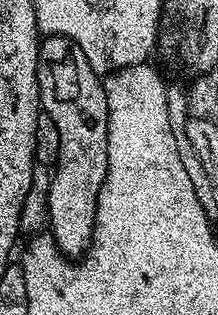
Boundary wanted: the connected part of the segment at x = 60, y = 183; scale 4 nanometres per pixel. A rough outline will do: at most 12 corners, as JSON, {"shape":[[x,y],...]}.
{"shape":[[41,41],[43,113],[60,141],[47,225],[92,245],[108,171],[108,93],[82,48]]}

